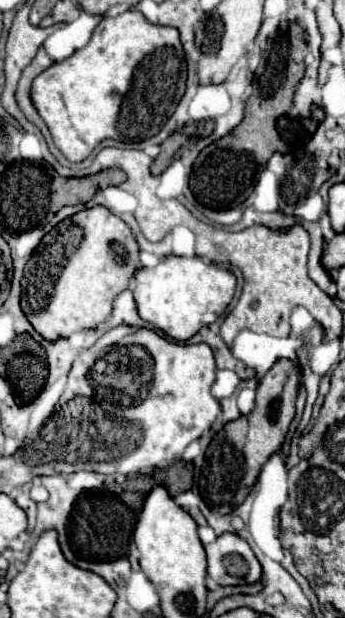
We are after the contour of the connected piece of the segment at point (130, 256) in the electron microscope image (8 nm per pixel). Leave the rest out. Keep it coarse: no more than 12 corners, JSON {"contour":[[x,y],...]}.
{"contour":[[105,206],[39,242],[21,308],[47,340],[109,318],[139,246]]}

